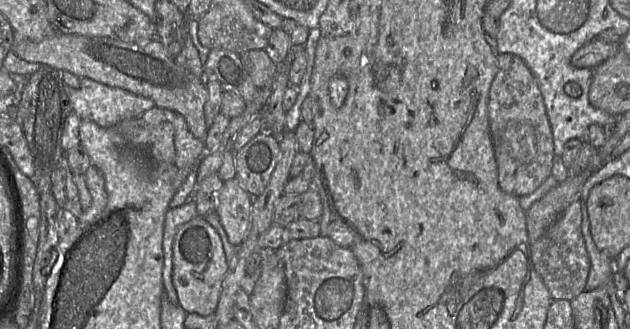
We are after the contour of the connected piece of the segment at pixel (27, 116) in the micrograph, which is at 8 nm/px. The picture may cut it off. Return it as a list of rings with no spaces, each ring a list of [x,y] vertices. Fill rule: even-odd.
[[[42,66],[31,74],[27,83],[19,89],[17,121],[22,127],[33,160],[34,175],[31,179],[39,194],[51,192],[52,172],[60,158],[65,156],[61,146],[61,136],[72,108],[64,84],[61,71]]]

